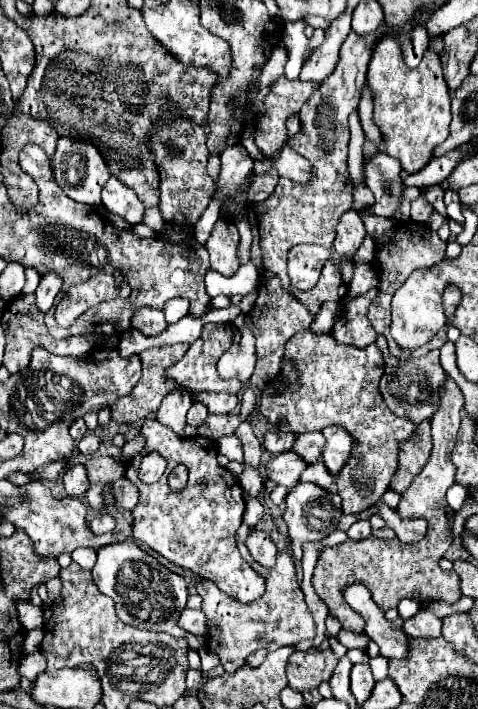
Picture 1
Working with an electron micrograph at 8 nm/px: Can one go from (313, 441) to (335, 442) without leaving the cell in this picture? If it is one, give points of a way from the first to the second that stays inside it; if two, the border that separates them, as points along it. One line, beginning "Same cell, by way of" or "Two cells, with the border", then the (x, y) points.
Two cells, with the border (321, 430), (322, 434), (324, 434), (325, 436), (325, 446), (323, 452), (321, 453), (321, 461)

